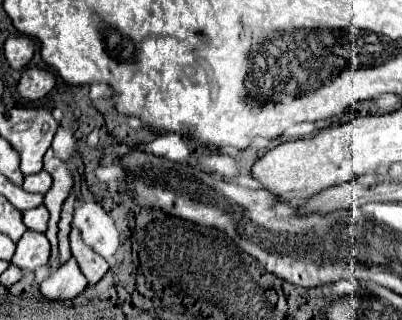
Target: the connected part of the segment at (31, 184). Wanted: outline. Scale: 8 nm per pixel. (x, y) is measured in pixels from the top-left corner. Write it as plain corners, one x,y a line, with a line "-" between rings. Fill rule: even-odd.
41,171
37,175
27,175
23,181
23,189
25,191
37,191
37,193
47,193
51,187
51,175
47,171

